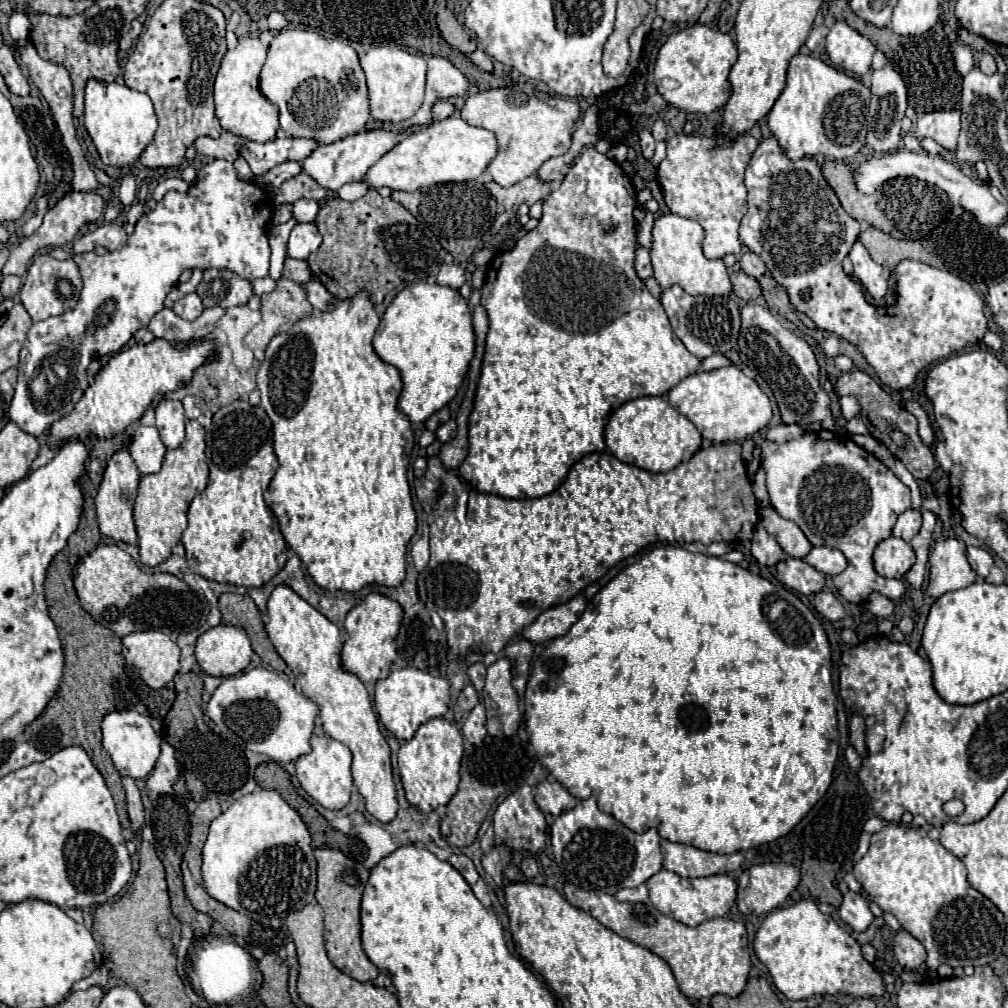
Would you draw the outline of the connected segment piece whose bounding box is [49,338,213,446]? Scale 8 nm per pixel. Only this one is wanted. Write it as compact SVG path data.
M157 338L151 344L145 346L131 346L117 356L113 356L103 370L97 374L95 384L87 388L81 402L73 408L73 414L67 414L49 430L49 444L59 446L59 442L85 438L87 434L97 434L99 438L109 438L113 434L123 432L129 428L147 406L153 404L153 400L159 394L173 392L181 384L185 384L193 370L199 368L209 356L213 354L213 342L205 340L199 344L189 344L185 348L177 348L177 344Z

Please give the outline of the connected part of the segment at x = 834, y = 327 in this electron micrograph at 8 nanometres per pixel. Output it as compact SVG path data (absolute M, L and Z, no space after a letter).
M767 136L759 142L747 170L745 170L745 186L747 186L747 214L739 226L741 242L755 252L771 272L773 280L787 292L791 308L795 312L807 314L817 328L833 332L853 346L865 356L869 366L877 372L883 384L893 390L913 388L915 378L929 364L939 358L947 358L957 350L963 350L967 344L977 344L983 340L987 332L985 318L985 302L983 298L959 276L937 270L917 260L905 260L897 266L897 288L902 289L903 306L899 310L895 306L873 306L867 304L865 292L859 280L847 276L843 272L843 258L853 248L859 238L861 226L855 218L851 218L833 188L827 184L821 172L821 164L813 156L805 156L799 160L789 160L785 150L779 146L775 136Z

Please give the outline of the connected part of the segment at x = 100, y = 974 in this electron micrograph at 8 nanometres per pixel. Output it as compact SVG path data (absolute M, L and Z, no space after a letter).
M105 965L98 966L92 974L77 981L73 987L73 991L86 990L92 986L98 985L104 987L109 979L109 971Z

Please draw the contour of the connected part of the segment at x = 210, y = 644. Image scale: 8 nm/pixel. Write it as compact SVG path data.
M219 624L197 638L195 658L209 676L241 674L251 662L251 642L241 626Z

